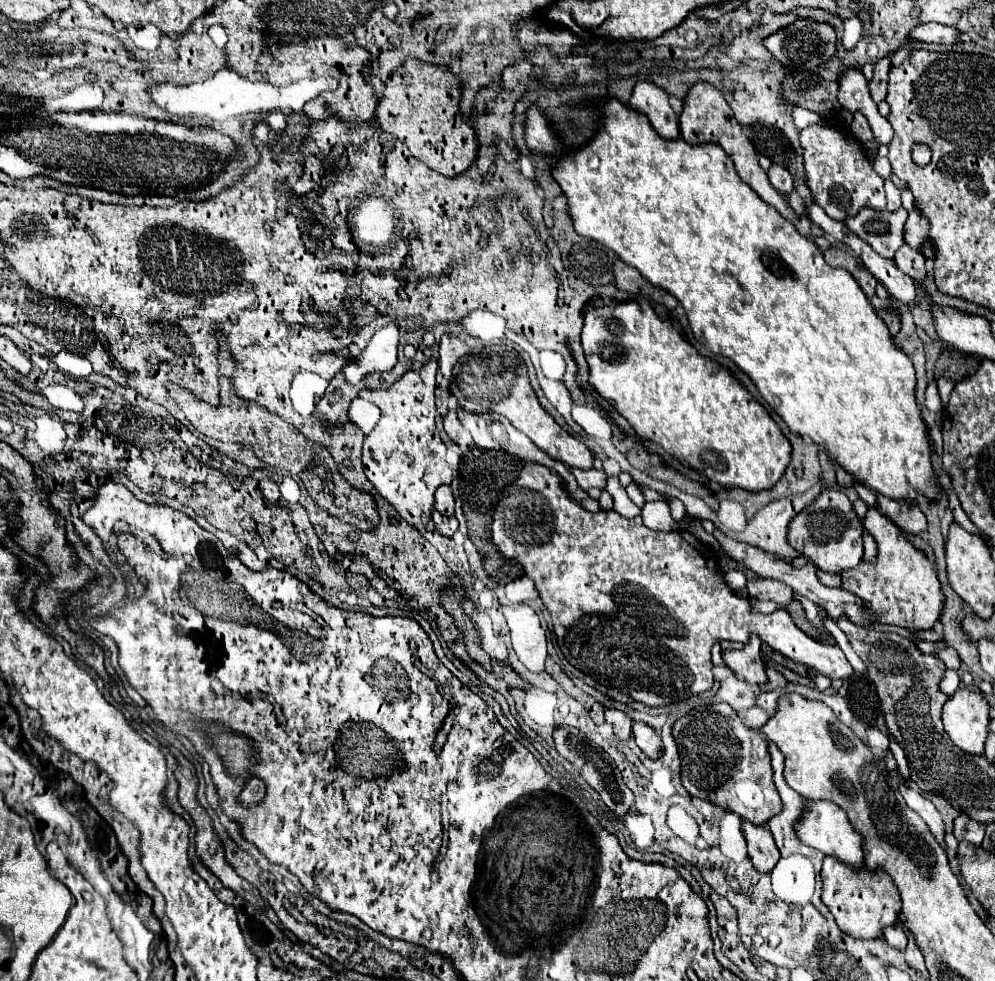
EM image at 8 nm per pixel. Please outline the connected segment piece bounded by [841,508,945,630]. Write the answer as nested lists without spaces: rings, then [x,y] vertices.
[[[871,508],[863,520],[865,530],[877,542],[877,560],[861,562],[841,572],[841,588],[861,598],[861,606],[875,616],[879,624],[893,624],[909,630],[931,630],[945,608],[945,594],[935,574],[935,564],[919,552],[901,530],[879,510]]]

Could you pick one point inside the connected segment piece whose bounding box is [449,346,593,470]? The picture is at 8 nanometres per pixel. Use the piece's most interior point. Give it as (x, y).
(494, 380)

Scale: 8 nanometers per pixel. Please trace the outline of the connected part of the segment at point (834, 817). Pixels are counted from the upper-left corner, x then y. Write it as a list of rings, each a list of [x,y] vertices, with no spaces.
[[[811,802],[809,806],[809,814],[803,816],[797,824],[797,836],[801,836],[801,840],[827,854],[833,856],[837,860],[841,860],[843,864],[849,864],[851,868],[861,868],[863,866],[863,836],[853,828],[853,824],[847,820],[845,812],[841,808],[837,808],[833,802]]]

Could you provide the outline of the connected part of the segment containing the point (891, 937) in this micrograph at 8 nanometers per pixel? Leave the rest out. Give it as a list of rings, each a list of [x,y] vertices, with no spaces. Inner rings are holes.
[[[897,924],[897,926],[889,926],[885,928],[885,942],[891,946],[891,948],[897,948],[897,950],[905,950],[907,946],[907,936],[903,932],[903,928]]]

